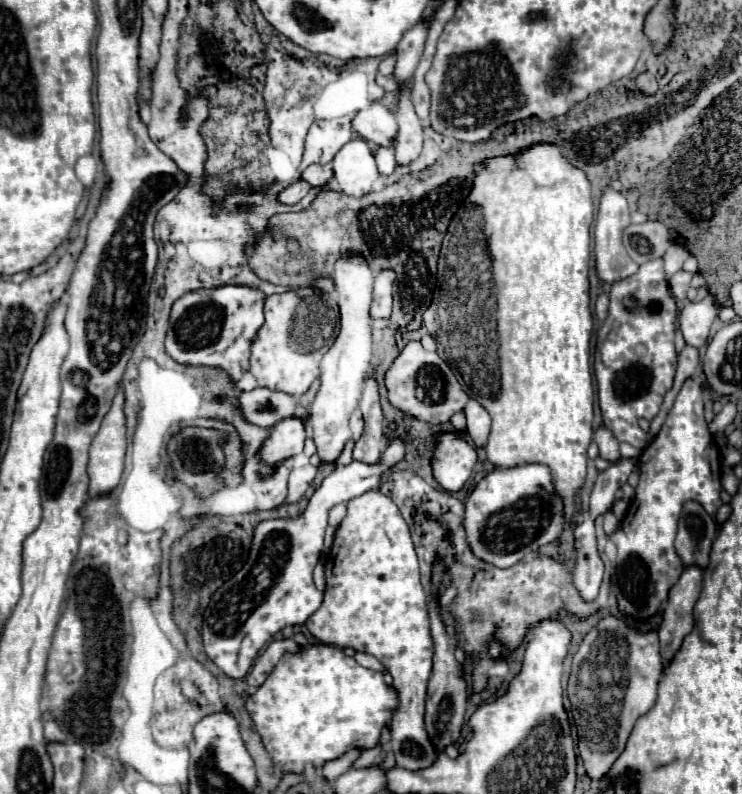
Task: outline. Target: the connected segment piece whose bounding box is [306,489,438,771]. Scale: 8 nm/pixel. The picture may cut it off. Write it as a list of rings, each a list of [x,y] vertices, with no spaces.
[[[372,489],[348,501],[348,513],[326,555],[324,601],[320,609],[308,617],[306,627],[320,643],[370,653],[390,671],[398,695],[398,707],[392,713],[390,741],[396,765],[408,771],[434,765],[438,751],[424,725],[426,685],[434,655],[426,593],[420,583],[410,529],[392,499],[380,491]]]

